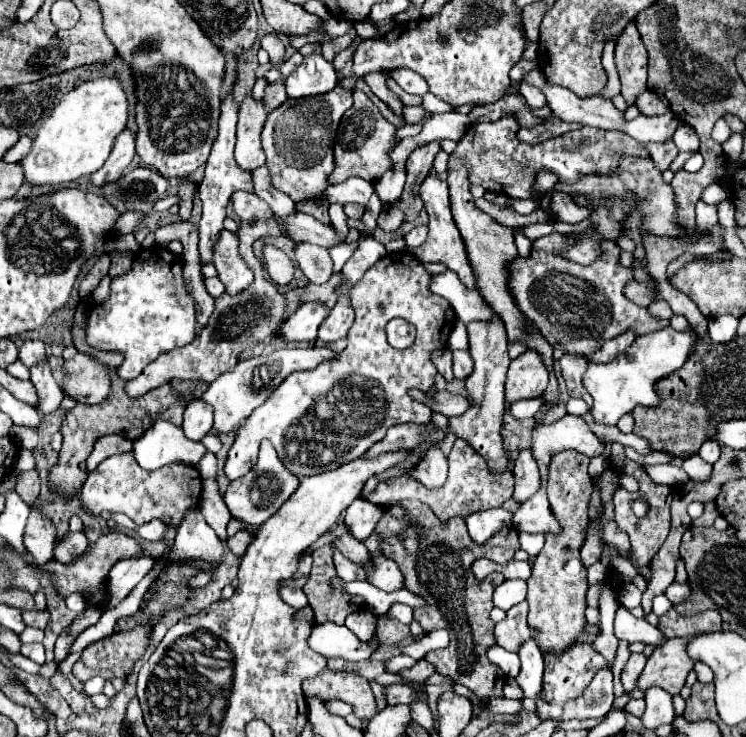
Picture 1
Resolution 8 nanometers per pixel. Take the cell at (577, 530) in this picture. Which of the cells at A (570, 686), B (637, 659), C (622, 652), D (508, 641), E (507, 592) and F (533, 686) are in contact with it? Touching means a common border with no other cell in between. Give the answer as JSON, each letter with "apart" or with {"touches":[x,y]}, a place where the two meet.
{"A":{"touches":[562,651]},"B":"apart","C":"apart","D":{"touches":[527,618]},"E":{"touches":[527,590]},"F":{"touches":[537,645]}}

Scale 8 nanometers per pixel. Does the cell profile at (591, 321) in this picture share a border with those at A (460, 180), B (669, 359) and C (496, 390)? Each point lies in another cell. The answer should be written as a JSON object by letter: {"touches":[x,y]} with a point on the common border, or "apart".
{"A":{"touches":[518,307]},"B":{"touches":[652,331]},"C":"apart"}

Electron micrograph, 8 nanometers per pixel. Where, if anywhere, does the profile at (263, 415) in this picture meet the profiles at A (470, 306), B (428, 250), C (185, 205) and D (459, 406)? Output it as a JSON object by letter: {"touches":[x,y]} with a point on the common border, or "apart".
{"A":{"touches":[442,297]},"B":{"touches":[415,256]},"C":"apart","D":{"touches":[416,399]}}

